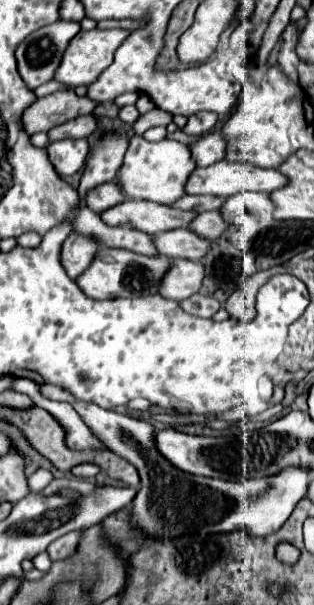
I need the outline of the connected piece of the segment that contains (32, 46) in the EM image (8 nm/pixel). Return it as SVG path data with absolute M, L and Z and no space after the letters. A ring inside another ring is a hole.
M58 19L32 31L16 49L18 73L28 89L52 81L52 73L60 65L60 59L72 37L80 33L80 23Z

